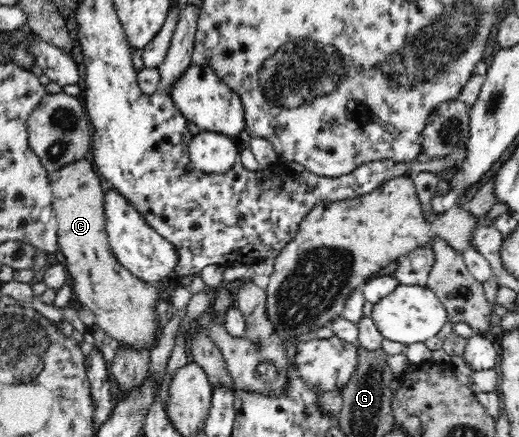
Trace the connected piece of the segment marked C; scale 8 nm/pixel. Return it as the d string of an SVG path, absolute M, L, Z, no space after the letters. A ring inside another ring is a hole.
M78 160L52 172L51 190L55 217L58 222L58 258L69 272L72 291L83 307L94 312L95 323L113 344L152 349L161 329L163 317L154 313L159 296L156 285L133 276L110 250L105 230L102 181L92 163Z

